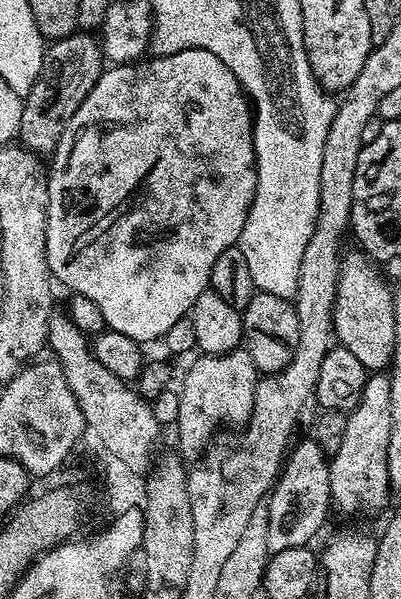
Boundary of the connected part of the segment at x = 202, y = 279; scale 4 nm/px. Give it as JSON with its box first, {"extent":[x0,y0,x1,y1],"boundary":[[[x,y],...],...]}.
{"extent":[46,48,258,344],"boundary":[[[188,48],[187,50],[175,49],[173,53],[162,54],[159,58],[152,59],[151,62],[139,60],[133,64],[114,64],[109,68],[103,69],[100,80],[96,80],[92,92],[88,92],[88,96],[84,96],[84,104],[80,104],[80,108],[76,108],[76,116],[72,116],[72,124],[68,124],[68,128],[64,128],[64,136],[60,136],[60,144],[54,149],[53,155],[48,162],[46,255],[48,256],[48,268],[53,281],[55,283],[63,282],[70,289],[70,292],[74,294],[88,296],[88,300],[93,300],[100,307],[100,312],[104,312],[104,320],[109,329],[116,332],[124,332],[124,336],[132,336],[132,340],[143,344],[149,344],[149,342],[157,343],[162,339],[168,332],[168,328],[172,328],[172,324],[176,324],[176,320],[189,315],[198,297],[208,289],[210,277],[212,276],[212,264],[216,264],[216,256],[220,256],[220,252],[224,252],[230,246],[236,246],[238,237],[244,232],[244,224],[248,220],[248,212],[254,199],[254,189],[258,183],[258,170],[254,167],[254,116],[252,103],[246,91],[243,90],[240,80],[236,80],[232,68],[228,68],[228,64],[224,64],[224,60],[220,60],[220,56],[212,56],[212,52],[201,50],[200,48]]]}

